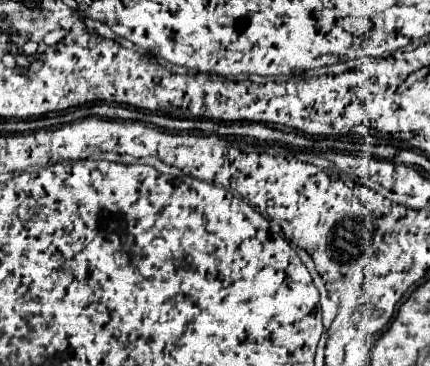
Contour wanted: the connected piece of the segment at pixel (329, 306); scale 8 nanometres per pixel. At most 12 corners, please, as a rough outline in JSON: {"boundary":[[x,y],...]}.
{"boundary":[[328,296],[320,306],[326,332],[338,314],[338,302]]}

